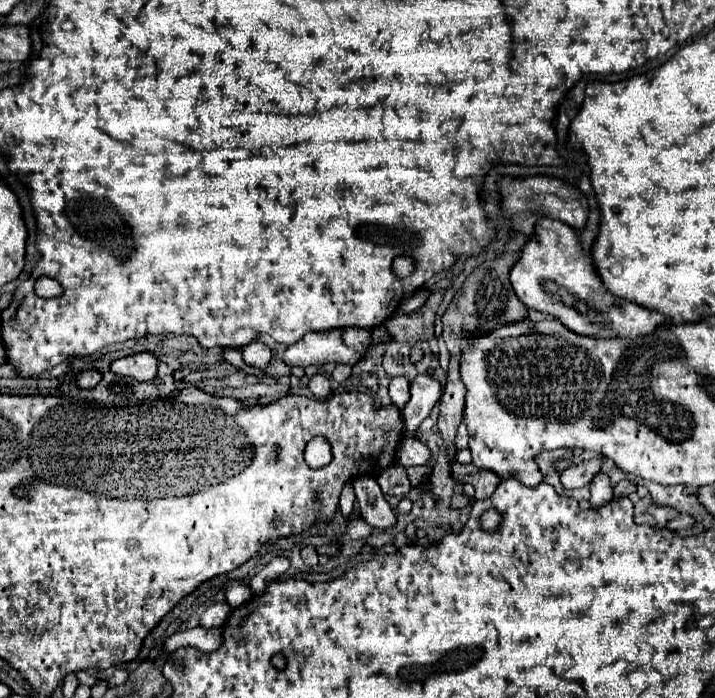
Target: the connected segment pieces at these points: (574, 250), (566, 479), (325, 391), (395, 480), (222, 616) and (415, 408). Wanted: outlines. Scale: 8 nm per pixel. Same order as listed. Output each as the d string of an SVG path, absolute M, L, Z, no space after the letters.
M545 217L537 221L535 235L523 247L521 259L515 263L509 279L521 303L541 313L553 315L577 335L597 339L635 339L651 335L669 323L669 317L661 313L653 313L633 301L611 295L605 289L591 255L583 251L579 233L555 219Z
M601 459L583 461L579 465L571 465L565 471L561 471L561 483L565 489L581 489L591 483L591 479L599 473Z
M313 375L311 379L309 379L309 389L311 389L311 393L315 395L315 397L329 397L331 395L331 385L329 385L329 379L325 377L325 375Z
M391 465L377 477L377 483L385 495L407 495L411 491L411 483L407 479L405 467Z
M227 602L213 603L206 611L201 615L199 625L207 627L219 627L227 622L227 618L231 614L231 607Z
M417 375L411 381L411 399L405 405L405 409L401 411L405 429L407 429L407 433L405 433L407 437L411 437L415 433L415 429L431 413L433 405L439 401L439 397L441 397L441 385L431 375Z

